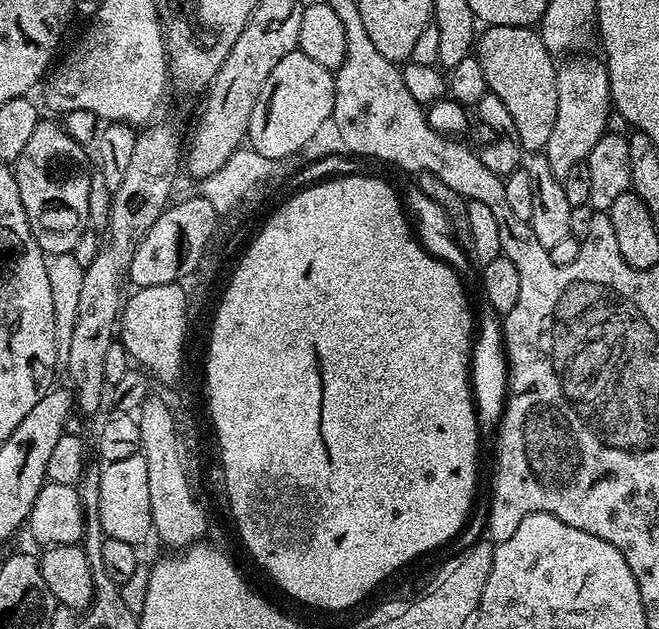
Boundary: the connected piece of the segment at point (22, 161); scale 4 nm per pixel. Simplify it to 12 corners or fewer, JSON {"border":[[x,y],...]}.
{"border":[[48,118],[14,161],[38,246],[71,252],[89,227],[85,149]]}

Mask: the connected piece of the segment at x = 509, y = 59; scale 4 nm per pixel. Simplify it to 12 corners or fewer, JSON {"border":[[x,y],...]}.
{"border":[[539,31],[498,32],[482,68],[521,149],[543,151],[557,118],[558,66]]}

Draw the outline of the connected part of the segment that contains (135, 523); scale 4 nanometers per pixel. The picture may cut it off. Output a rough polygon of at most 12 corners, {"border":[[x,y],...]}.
{"border":[[144,455],[100,468],[98,518],[107,538],[153,535]]}

